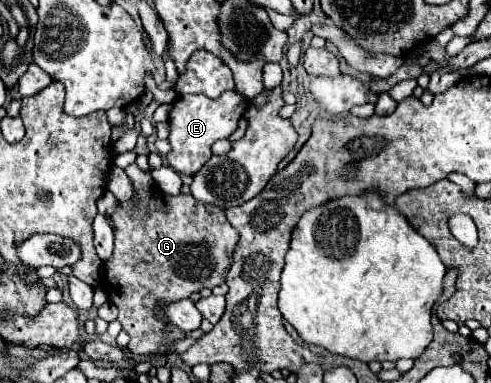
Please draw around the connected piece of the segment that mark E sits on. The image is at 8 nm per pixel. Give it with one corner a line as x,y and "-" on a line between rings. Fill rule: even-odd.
236,91
222,93
222,97
218,99
208,99
204,95
188,95
188,97
180,95
170,113
172,133
168,141
172,145
172,151
166,155
168,165
176,173
196,175
198,169
210,159
212,143
218,139
226,139
236,131
236,125
244,115
244,109
246,109
246,99
240,97
240,93

